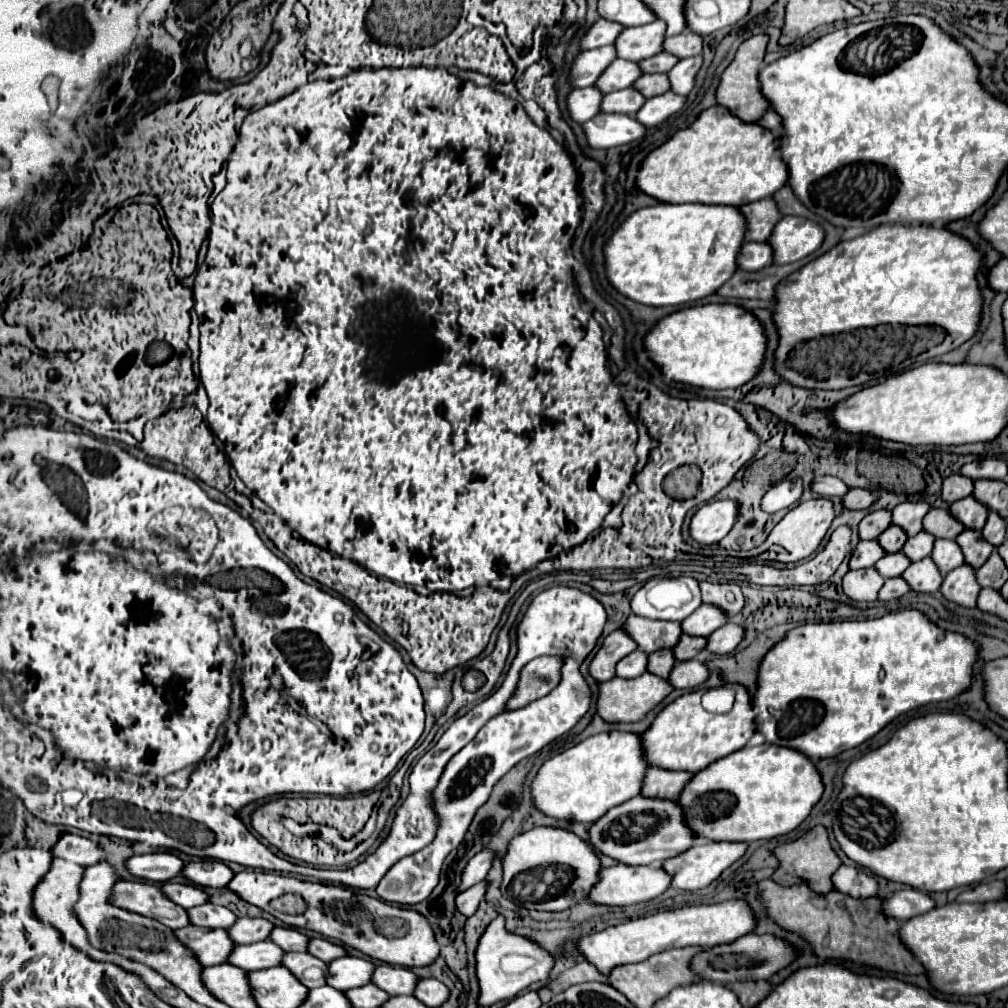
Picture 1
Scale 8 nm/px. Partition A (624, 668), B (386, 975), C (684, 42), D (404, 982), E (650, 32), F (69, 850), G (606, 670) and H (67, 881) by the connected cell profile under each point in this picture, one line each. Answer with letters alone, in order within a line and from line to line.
A
B D
C
E
F
G
H

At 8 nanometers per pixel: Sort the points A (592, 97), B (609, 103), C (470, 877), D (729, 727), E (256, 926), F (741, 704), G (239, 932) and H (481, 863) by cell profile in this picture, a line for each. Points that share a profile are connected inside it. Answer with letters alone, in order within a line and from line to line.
A
B
C H
D F
E G

